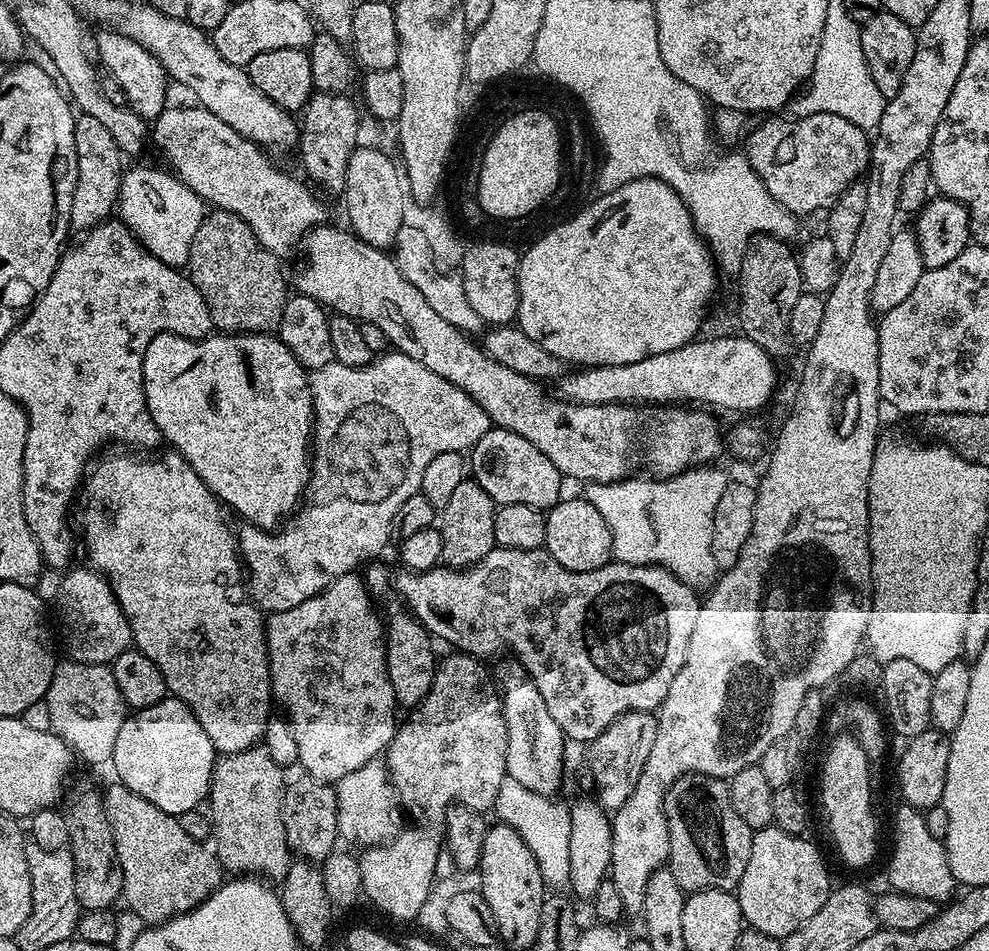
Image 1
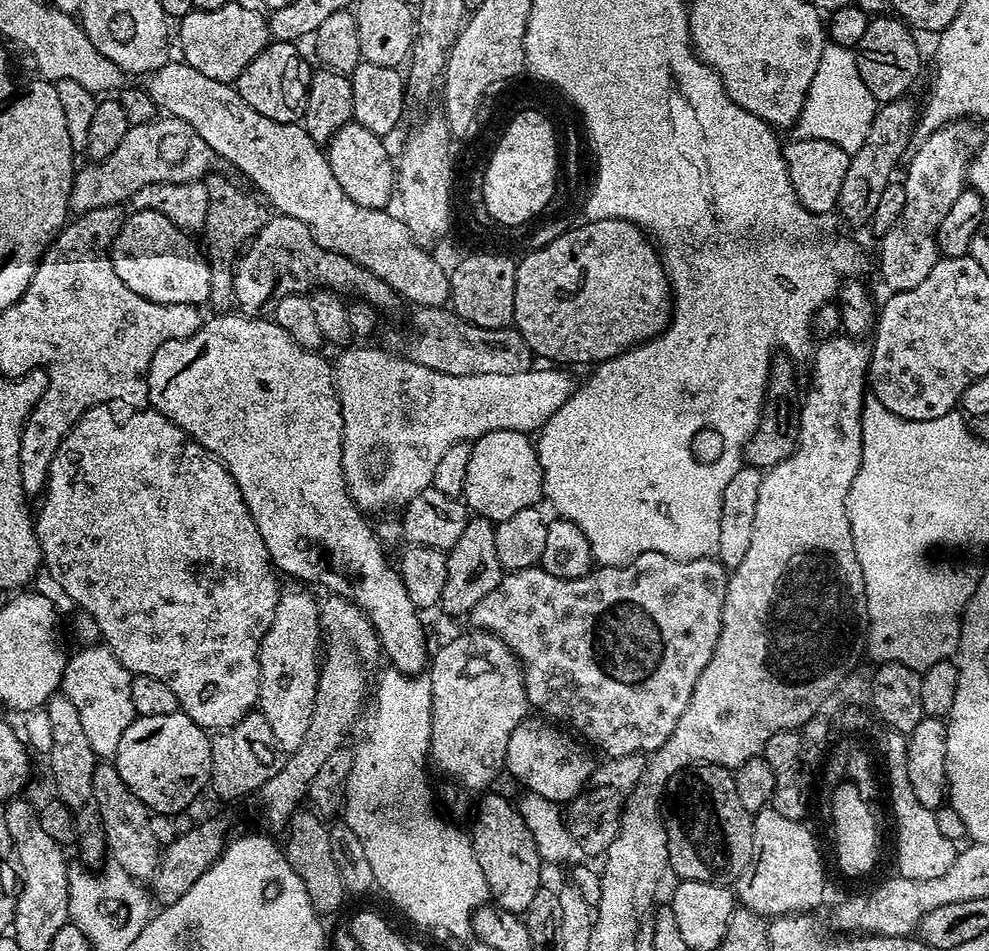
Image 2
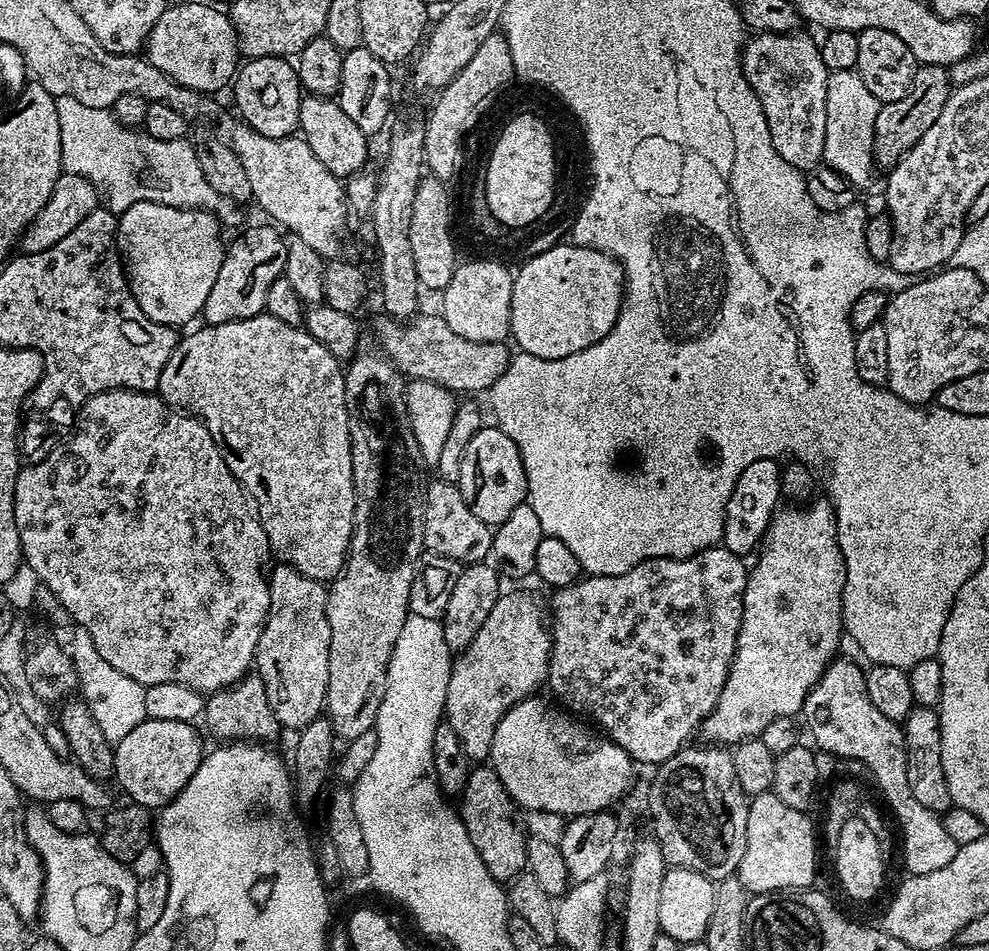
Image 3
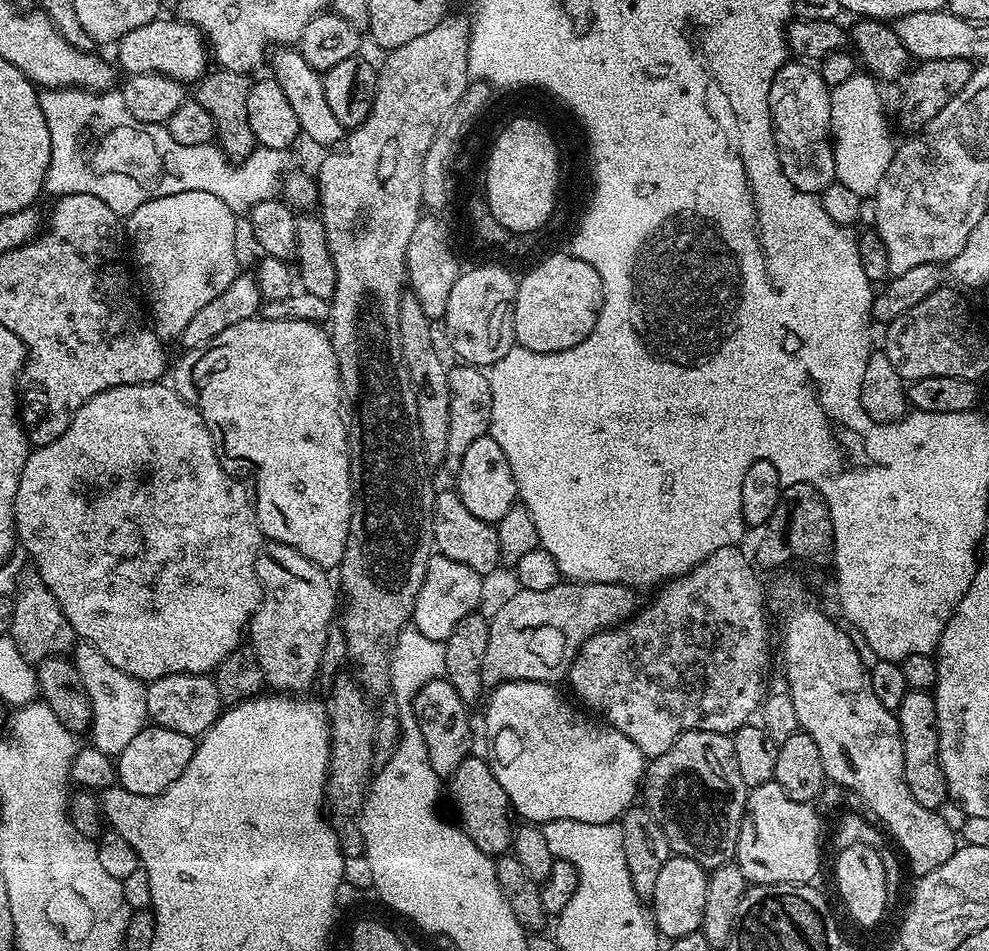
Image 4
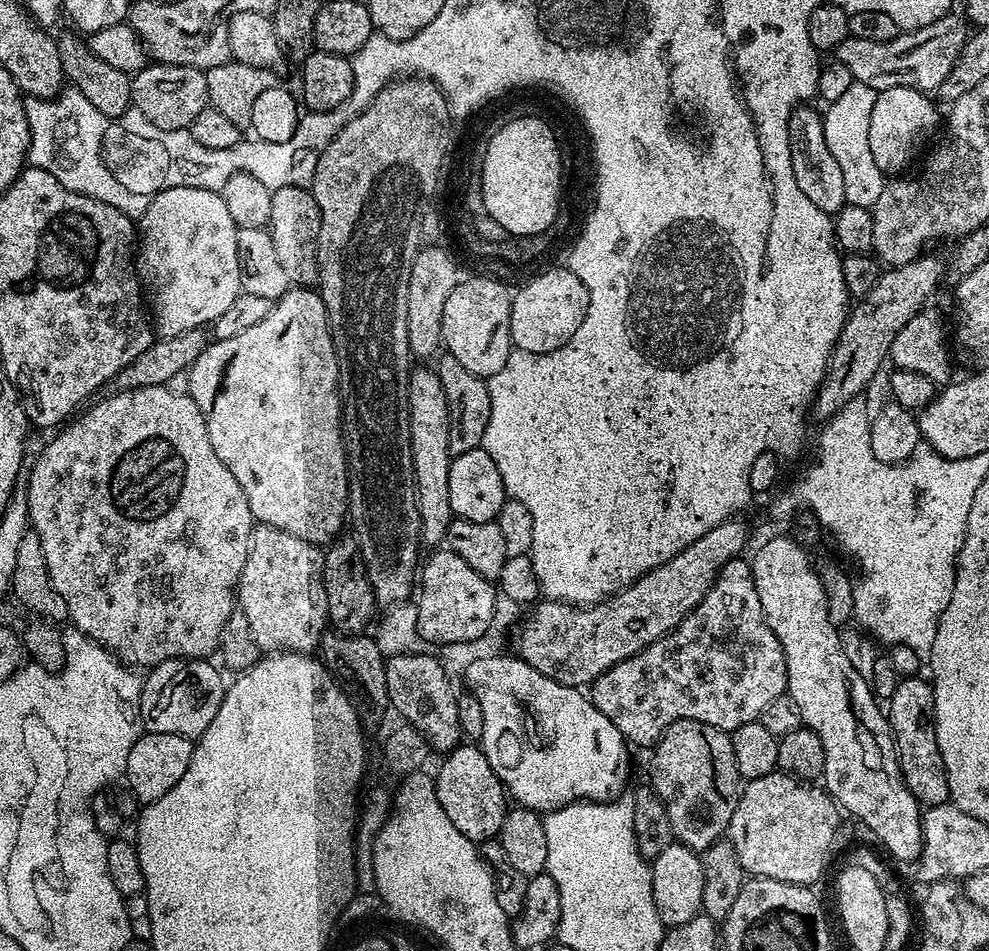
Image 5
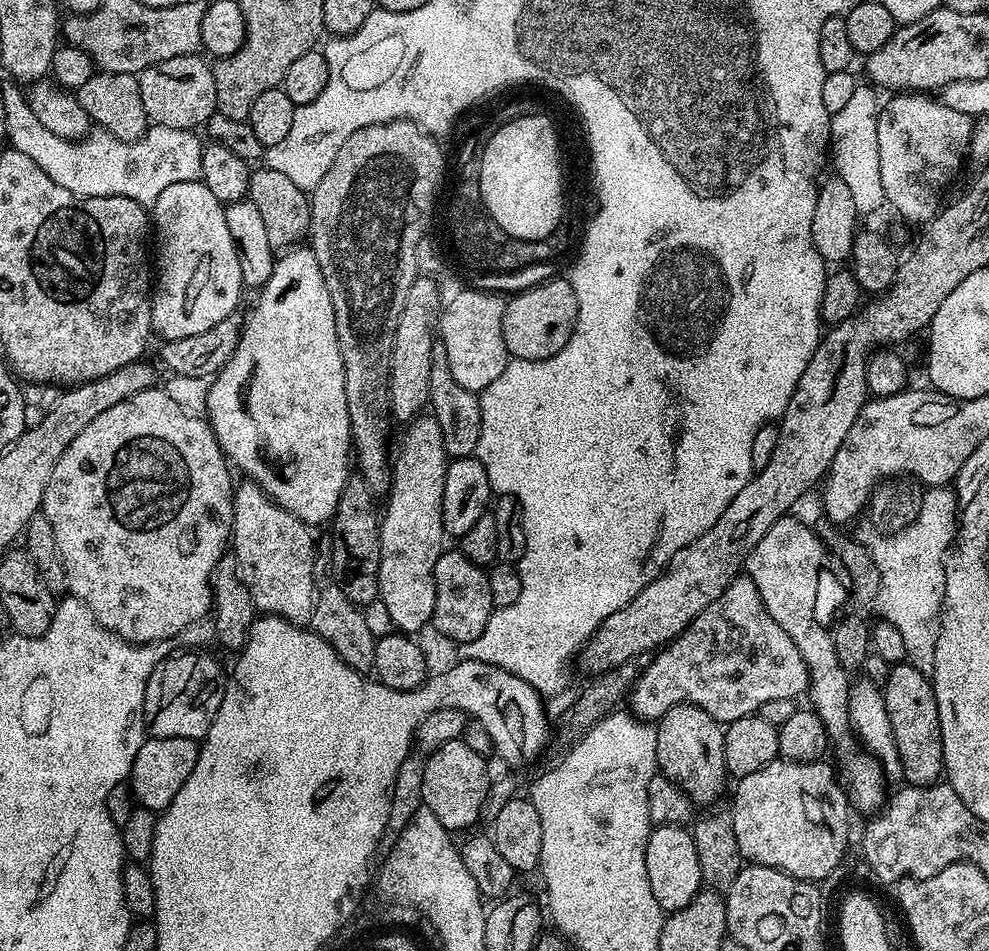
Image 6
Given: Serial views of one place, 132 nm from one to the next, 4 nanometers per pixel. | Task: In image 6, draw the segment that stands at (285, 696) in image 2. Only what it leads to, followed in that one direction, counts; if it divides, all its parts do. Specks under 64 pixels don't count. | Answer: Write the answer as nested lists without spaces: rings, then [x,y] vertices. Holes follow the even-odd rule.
[[[245,479],[243,483],[237,483],[232,493],[230,548],[236,558],[236,569],[246,590],[250,590],[257,613],[307,625],[318,591],[313,529],[290,514],[290,510],[275,504],[254,481]]]

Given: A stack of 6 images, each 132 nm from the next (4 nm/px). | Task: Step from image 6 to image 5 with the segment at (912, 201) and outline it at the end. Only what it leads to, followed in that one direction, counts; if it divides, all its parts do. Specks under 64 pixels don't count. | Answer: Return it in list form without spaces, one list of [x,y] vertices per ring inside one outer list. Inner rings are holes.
[[[894,86],[891,90],[877,92],[874,110],[870,114],[870,150],[874,154],[878,170],[885,174],[903,173],[900,171],[916,155],[921,155],[920,147],[924,143],[927,145],[937,135],[942,124],[942,112],[936,109],[937,101],[932,99],[929,93],[906,86]]]

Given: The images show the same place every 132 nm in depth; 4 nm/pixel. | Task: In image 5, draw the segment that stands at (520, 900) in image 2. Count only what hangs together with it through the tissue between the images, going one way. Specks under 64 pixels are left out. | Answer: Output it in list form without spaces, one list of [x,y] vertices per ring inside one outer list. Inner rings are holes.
[[[464,742],[443,757],[440,769],[434,772],[434,783],[438,794],[438,806],[450,823],[466,834],[466,838],[477,842],[499,837],[504,815],[510,807],[504,783],[494,774],[483,747]]]

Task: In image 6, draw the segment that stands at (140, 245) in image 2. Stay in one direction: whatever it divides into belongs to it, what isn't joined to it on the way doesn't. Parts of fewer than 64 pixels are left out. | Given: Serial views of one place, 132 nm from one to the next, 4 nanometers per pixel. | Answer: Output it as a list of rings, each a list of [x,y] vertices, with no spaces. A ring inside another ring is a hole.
[[[191,180],[190,182],[174,182],[174,186],[166,186],[166,190],[162,190],[162,194],[158,194],[158,198],[150,205],[150,220],[154,225],[154,240],[160,243],[160,273],[154,276],[154,291],[151,293],[152,298],[152,327],[157,337],[163,338],[165,341],[174,338],[190,338],[190,334],[202,334],[202,330],[210,330],[210,326],[214,326],[217,322],[222,322],[222,318],[226,318],[232,312],[237,311],[236,303],[240,300],[240,292],[244,288],[244,279],[242,278],[242,270],[238,266],[238,254],[234,246],[234,238],[230,238],[230,229],[226,227],[226,214],[224,213],[224,205],[220,203],[218,198],[214,198],[214,194],[210,194],[210,190],[200,180]]]

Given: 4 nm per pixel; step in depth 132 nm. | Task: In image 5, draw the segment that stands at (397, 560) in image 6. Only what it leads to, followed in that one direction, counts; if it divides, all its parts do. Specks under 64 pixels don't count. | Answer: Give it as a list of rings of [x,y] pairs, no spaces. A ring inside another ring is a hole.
[[[413,367],[408,373],[408,413],[410,414],[410,450],[412,451],[412,461],[414,462],[414,482],[416,483],[416,501],[418,502],[418,514],[420,515],[420,539],[425,545],[436,544],[445,539],[448,534],[448,527],[452,525],[454,519],[450,510],[450,466],[453,456],[450,454],[450,410],[446,406],[446,390],[442,390],[442,382],[438,374],[431,368]]]

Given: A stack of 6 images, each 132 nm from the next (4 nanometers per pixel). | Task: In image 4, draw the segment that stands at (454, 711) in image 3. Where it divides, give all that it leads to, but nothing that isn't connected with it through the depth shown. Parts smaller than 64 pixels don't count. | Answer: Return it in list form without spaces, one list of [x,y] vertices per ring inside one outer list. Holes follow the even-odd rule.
[[[561,582],[550,586],[550,590],[516,590],[490,616],[490,638],[486,642],[486,658],[482,662],[485,685],[505,684],[507,680],[563,681],[574,658],[580,653],[580,647],[589,638],[636,615],[636,596],[635,588],[602,582]]]

